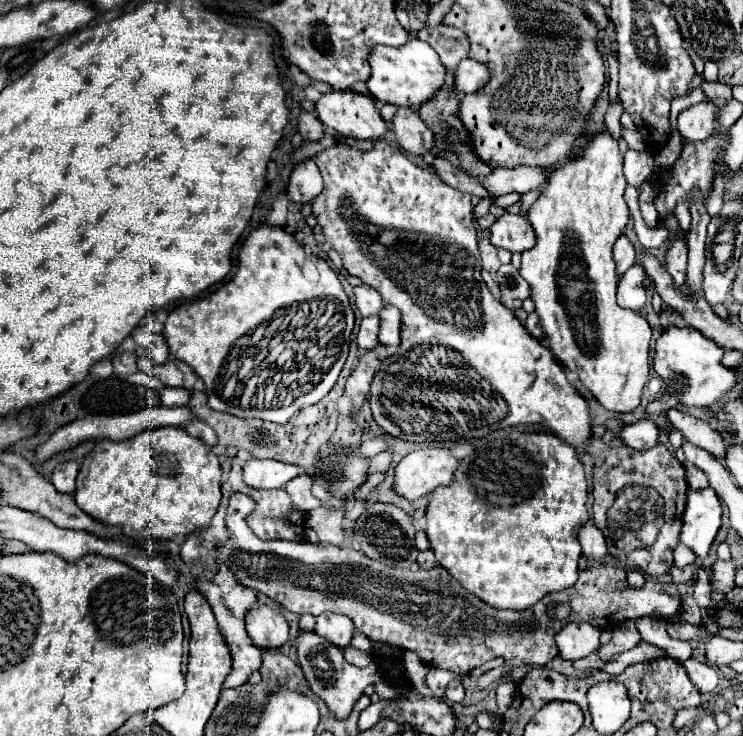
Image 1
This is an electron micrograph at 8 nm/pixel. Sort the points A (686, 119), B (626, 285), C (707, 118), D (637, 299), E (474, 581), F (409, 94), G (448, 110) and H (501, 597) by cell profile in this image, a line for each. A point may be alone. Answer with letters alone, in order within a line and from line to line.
A C
B D
E H
F
G

